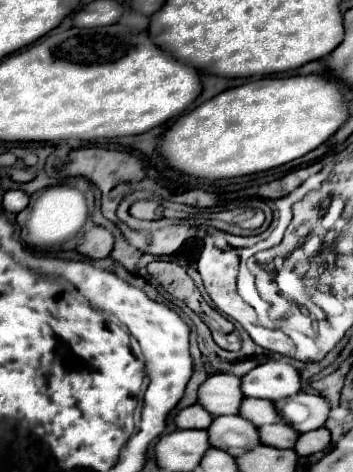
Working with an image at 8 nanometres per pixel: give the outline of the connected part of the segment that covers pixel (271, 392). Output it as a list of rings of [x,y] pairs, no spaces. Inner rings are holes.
[[[268,361],[242,377],[242,393],[246,397],[276,401],[300,393],[300,389],[298,369],[284,361]]]

